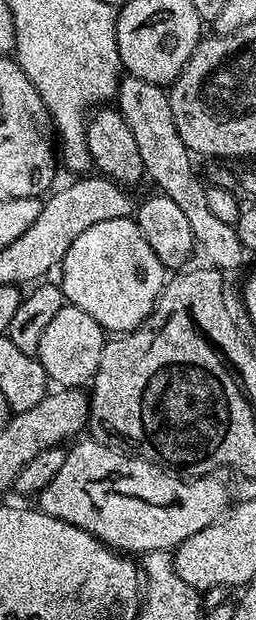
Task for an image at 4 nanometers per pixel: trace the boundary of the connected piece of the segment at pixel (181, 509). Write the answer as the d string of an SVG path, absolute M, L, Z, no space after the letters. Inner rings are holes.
M92 439L84 440L78 440L72 446L74 449L70 448L66 452L63 467L59 467L55 479L51 479L51 483L47 483L47 487L36 494L35 505L40 512L87 531L122 554L144 555L160 549L176 550L177 546L191 539L195 531L203 531L203 527L221 520L230 508L229 489L220 481L220 476L186 479L176 472L166 471L154 461L144 461L142 457L124 453L119 447L104 445Z

